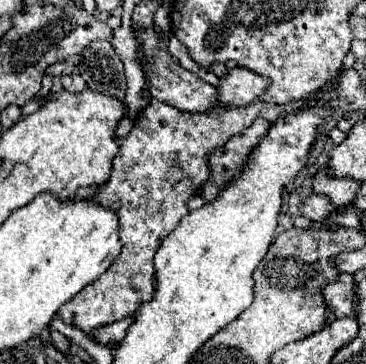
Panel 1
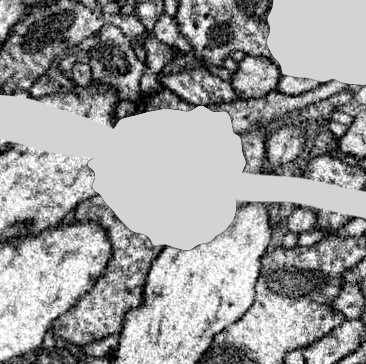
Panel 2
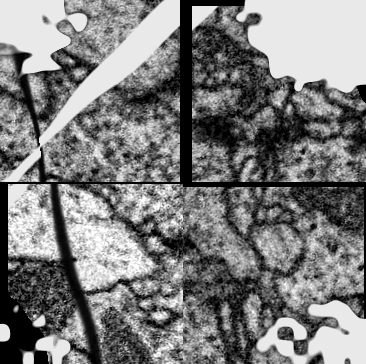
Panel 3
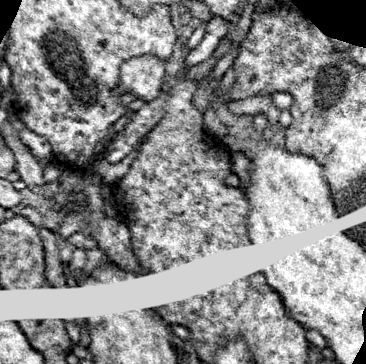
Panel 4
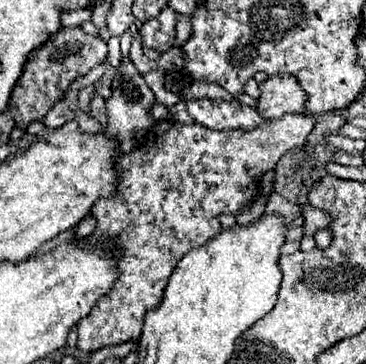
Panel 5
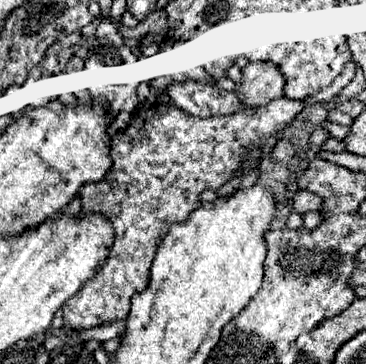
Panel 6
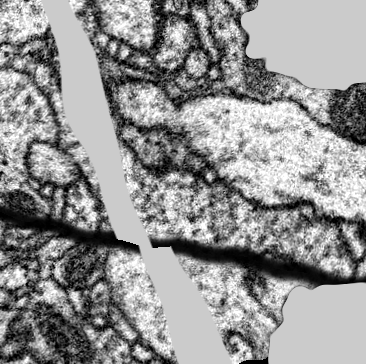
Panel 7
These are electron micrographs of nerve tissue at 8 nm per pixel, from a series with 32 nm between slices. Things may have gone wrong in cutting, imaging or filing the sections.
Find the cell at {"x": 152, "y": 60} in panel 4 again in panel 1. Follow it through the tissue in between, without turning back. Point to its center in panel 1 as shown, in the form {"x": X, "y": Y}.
{"x": 238, "y": 88}

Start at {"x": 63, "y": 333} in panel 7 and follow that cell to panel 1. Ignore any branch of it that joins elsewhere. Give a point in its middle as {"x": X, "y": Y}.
{"x": 51, "y": 27}

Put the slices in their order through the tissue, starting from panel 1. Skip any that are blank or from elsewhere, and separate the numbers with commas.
1, 7, 2, 6, 5, 3, 4

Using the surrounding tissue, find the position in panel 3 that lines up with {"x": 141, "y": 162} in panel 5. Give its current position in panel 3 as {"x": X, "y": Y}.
{"x": 170, "y": 124}

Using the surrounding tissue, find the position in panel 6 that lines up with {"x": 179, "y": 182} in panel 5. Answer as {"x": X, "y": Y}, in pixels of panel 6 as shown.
{"x": 164, "y": 168}

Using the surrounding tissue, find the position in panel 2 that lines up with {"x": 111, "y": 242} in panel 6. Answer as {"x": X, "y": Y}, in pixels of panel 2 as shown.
{"x": 104, "y": 257}

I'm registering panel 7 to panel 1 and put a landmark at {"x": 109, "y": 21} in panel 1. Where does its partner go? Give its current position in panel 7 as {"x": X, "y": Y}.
{"x": 32, "y": 270}

